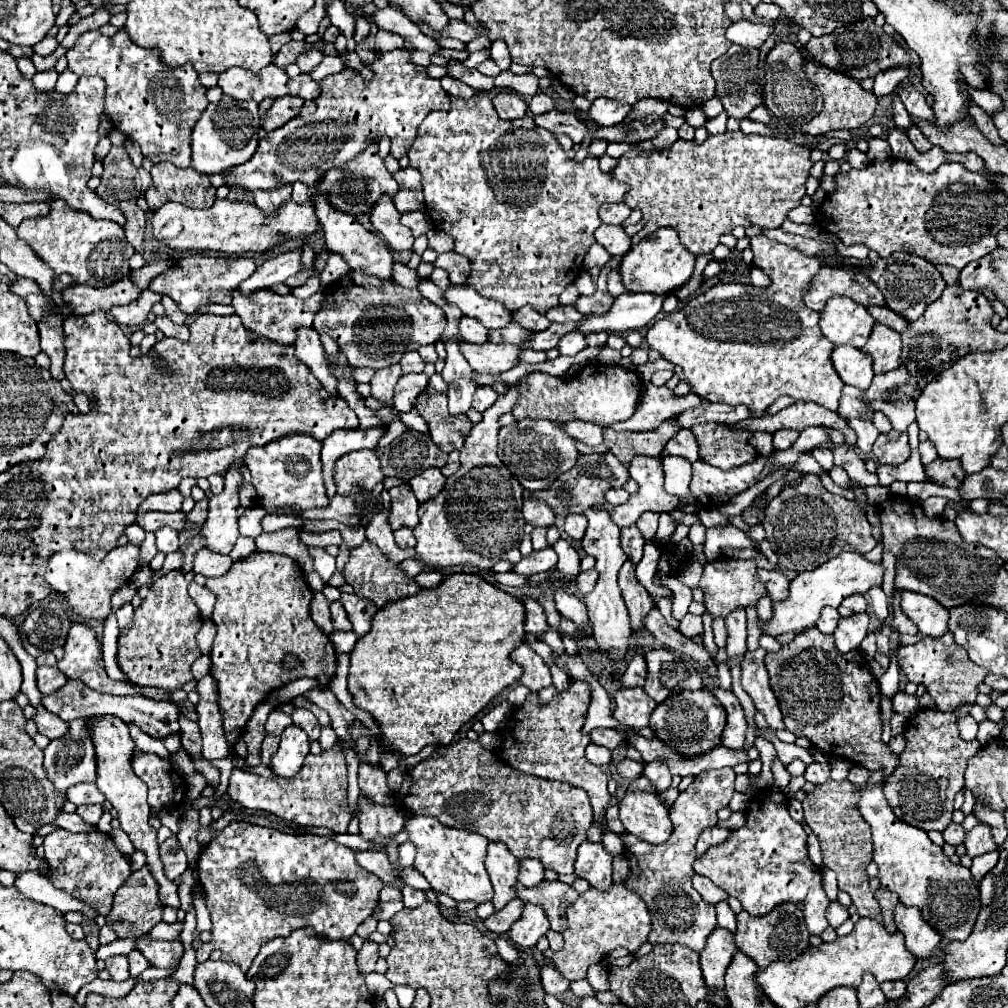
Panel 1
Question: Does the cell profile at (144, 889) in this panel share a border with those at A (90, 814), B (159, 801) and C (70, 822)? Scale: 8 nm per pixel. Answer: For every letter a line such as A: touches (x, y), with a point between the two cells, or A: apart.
A: apart
B: apart
C: apart

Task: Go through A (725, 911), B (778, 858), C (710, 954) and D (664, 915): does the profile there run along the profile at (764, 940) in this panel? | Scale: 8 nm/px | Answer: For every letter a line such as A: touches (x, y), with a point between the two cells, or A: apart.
A: touches (736, 925)
B: touches (779, 904)
C: touches (735, 942)
D: apart

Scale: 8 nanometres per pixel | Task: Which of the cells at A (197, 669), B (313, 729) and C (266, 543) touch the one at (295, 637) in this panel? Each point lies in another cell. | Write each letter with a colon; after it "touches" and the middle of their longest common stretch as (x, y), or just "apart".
A: touches (210, 664)
B: apart
C: touches (286, 556)

